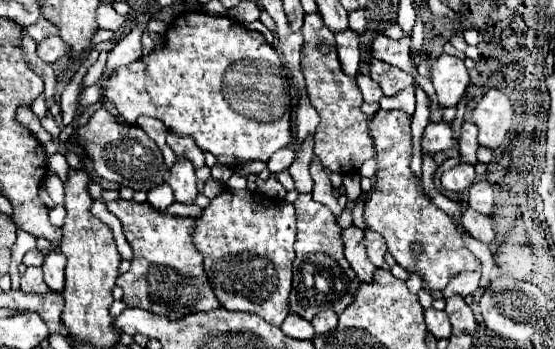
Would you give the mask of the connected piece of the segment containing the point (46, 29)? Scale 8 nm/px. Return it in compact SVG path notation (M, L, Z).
M41 17L37 23L29 25L27 33L29 33L29 37L33 37L37 43L39 43L39 41L43 41L45 37L49 37L49 35L57 35L57 31L53 31L53 29L51 29L51 25L49 25L49 21L45 21L43 17Z

